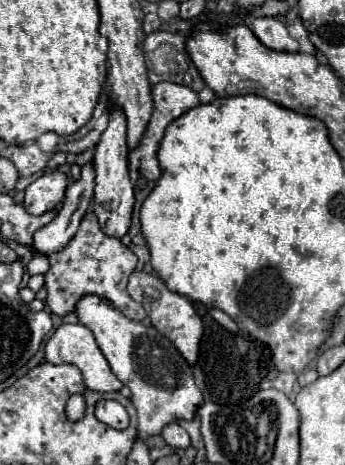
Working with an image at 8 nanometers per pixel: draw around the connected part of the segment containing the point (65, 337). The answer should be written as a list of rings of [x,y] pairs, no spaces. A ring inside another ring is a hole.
[[[61,324],[45,344],[45,360],[51,362],[51,364],[69,362],[69,364],[77,366],[81,370],[83,382],[85,382],[85,386],[89,390],[115,392],[115,390],[123,388],[123,382],[111,372],[105,356],[101,354],[101,350],[99,350],[99,346],[97,346],[97,342],[93,338],[93,332],[83,324]]]

